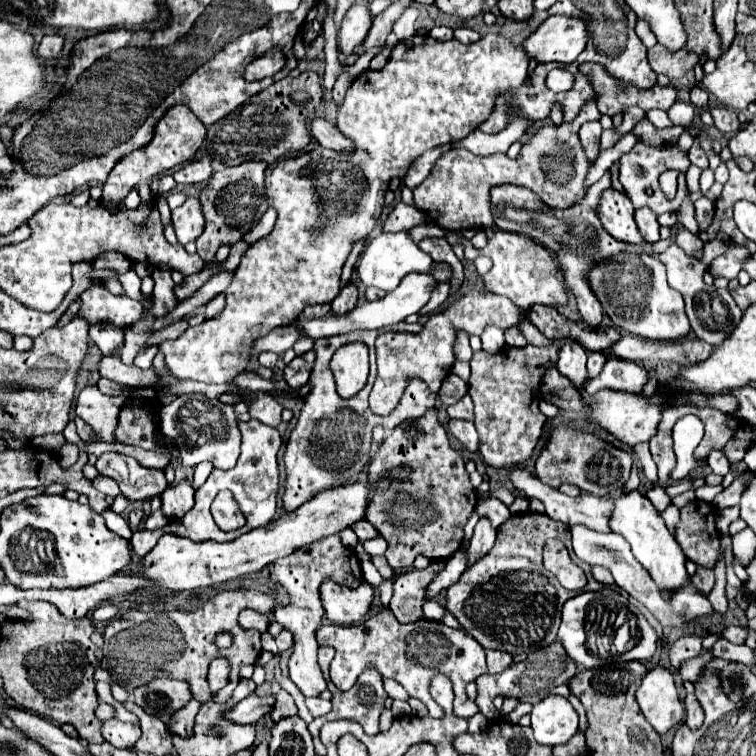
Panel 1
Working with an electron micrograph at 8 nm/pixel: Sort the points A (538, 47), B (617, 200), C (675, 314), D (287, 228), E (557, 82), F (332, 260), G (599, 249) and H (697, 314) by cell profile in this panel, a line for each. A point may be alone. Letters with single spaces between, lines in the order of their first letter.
A
B
C
D F
E
G
H

